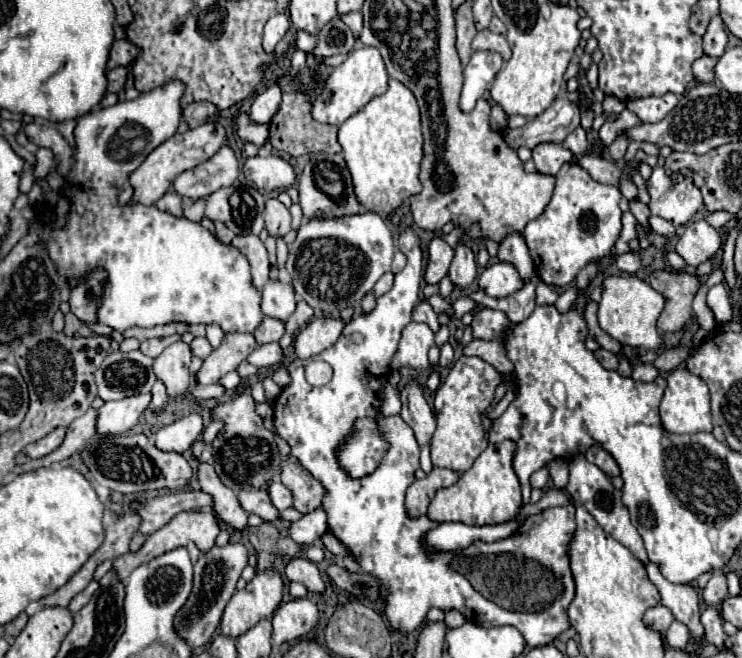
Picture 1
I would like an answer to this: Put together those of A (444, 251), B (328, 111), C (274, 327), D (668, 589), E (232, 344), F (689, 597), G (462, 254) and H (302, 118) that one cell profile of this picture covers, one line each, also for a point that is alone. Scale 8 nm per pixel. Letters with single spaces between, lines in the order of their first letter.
A
B
C
D F
E
G
H

